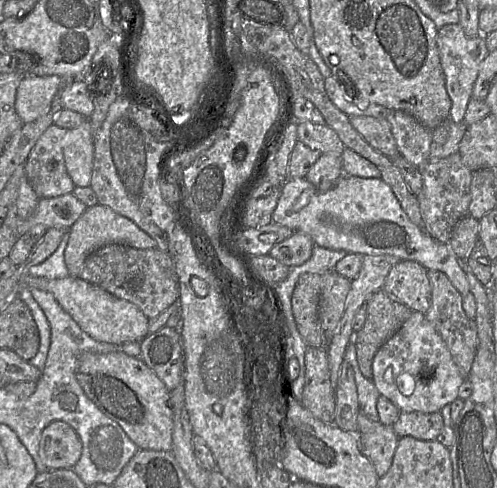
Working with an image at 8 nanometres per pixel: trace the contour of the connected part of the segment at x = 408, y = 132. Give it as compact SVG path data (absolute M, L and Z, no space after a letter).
M390 110L387 121L391 126L400 155L410 164L423 167L429 158L432 130L400 110Z

